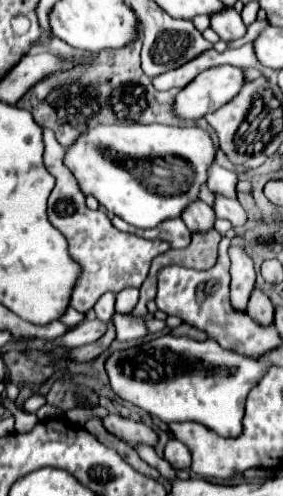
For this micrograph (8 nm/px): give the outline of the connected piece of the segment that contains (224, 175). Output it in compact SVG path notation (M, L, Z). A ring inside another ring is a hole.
M212 163L212 167L208 167L208 187L212 191L218 191L226 197L232 197L236 199L236 173L234 171L228 171L228 169L222 169L218 163Z

